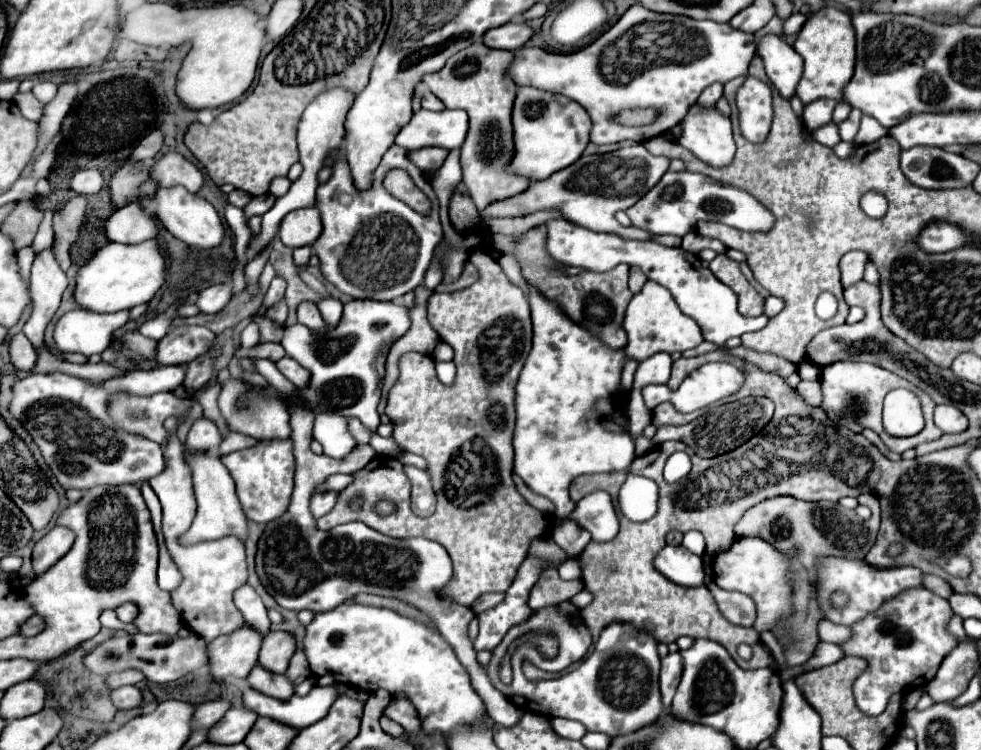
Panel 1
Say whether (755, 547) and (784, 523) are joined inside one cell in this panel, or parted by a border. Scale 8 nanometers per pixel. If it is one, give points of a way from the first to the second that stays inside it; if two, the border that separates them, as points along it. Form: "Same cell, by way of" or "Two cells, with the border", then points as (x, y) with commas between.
Two cells, with the border (737, 537), (757, 536), (763, 538), (780, 552), (789, 556), (790, 578), (793, 586), (793, 614), (786, 621)

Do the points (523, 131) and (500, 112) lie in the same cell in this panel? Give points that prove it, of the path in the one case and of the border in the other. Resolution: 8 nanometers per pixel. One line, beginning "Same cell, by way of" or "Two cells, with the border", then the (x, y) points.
Two cells, with the border (517, 87), (511, 115), (515, 152), (511, 162), (508, 164), (507, 171), (516, 176), (529, 178), (531, 183)

